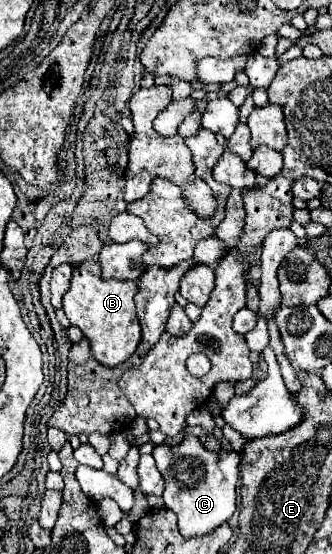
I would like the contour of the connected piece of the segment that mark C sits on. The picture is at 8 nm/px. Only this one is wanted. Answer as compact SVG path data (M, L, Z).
M187 435L179 445L157 445L153 451L157 469L165 479L163 501L179 519L183 537L199 537L217 529L237 509L237 479L239 479L239 453L233 449L207 449L197 435Z

